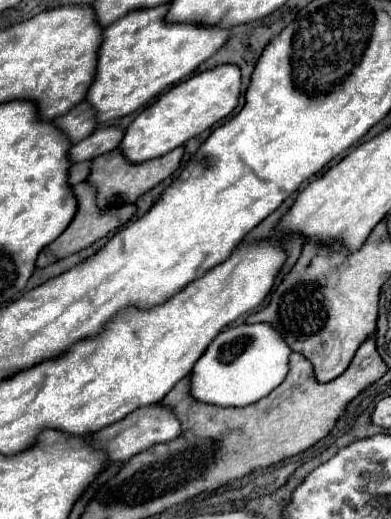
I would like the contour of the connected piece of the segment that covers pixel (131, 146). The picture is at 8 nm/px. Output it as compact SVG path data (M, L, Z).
M219 65L187 81L177 83L165 95L161 95L153 105L143 109L133 123L125 129L121 149L129 161L149 161L161 157L175 147L183 145L187 139L203 133L211 125L229 117L239 103L241 93L241 69L237 65Z

